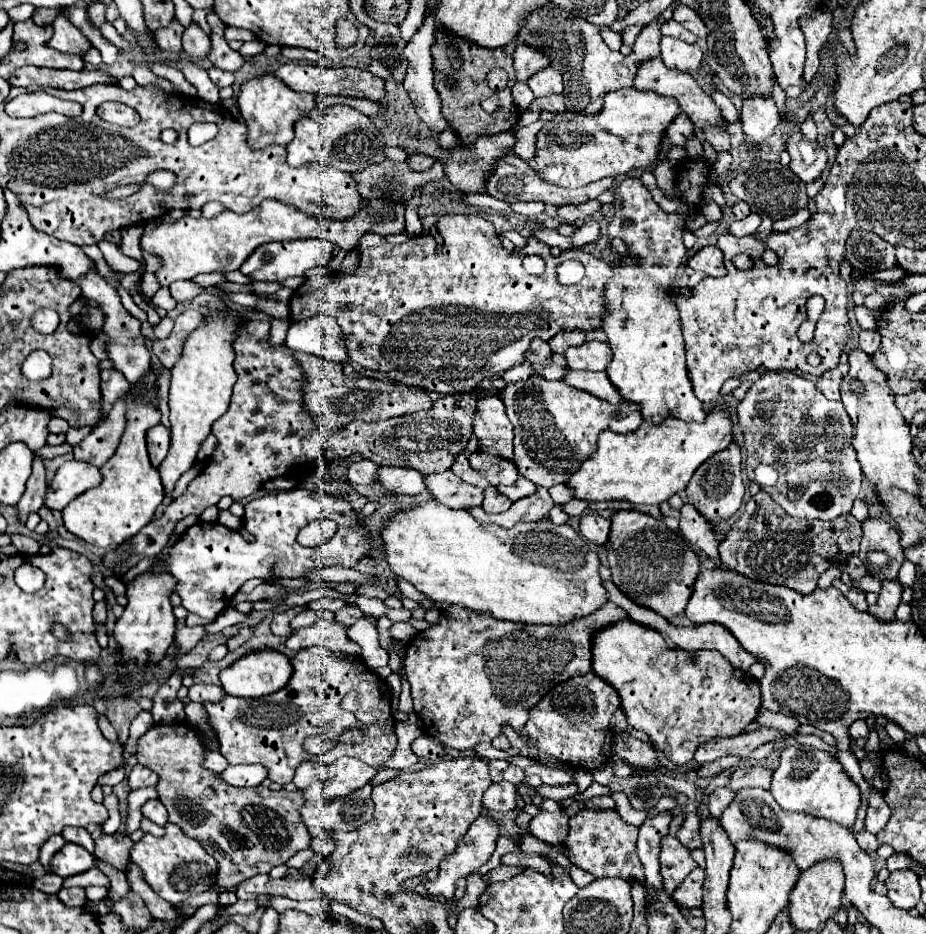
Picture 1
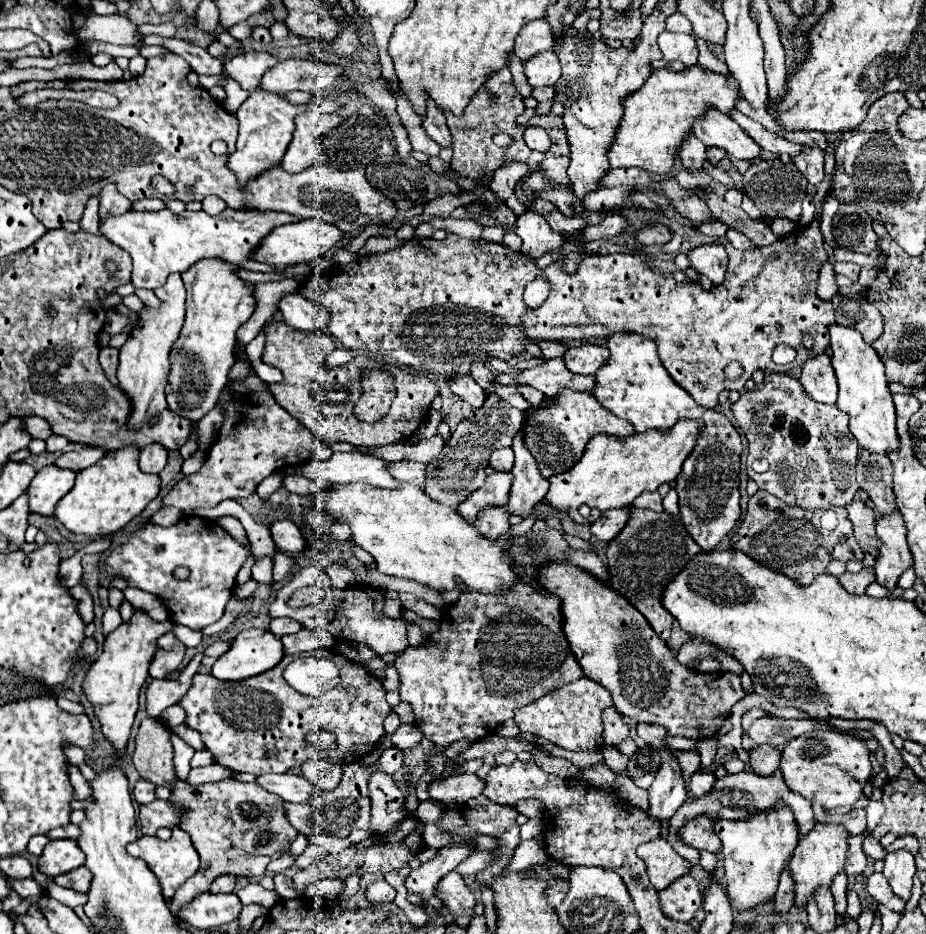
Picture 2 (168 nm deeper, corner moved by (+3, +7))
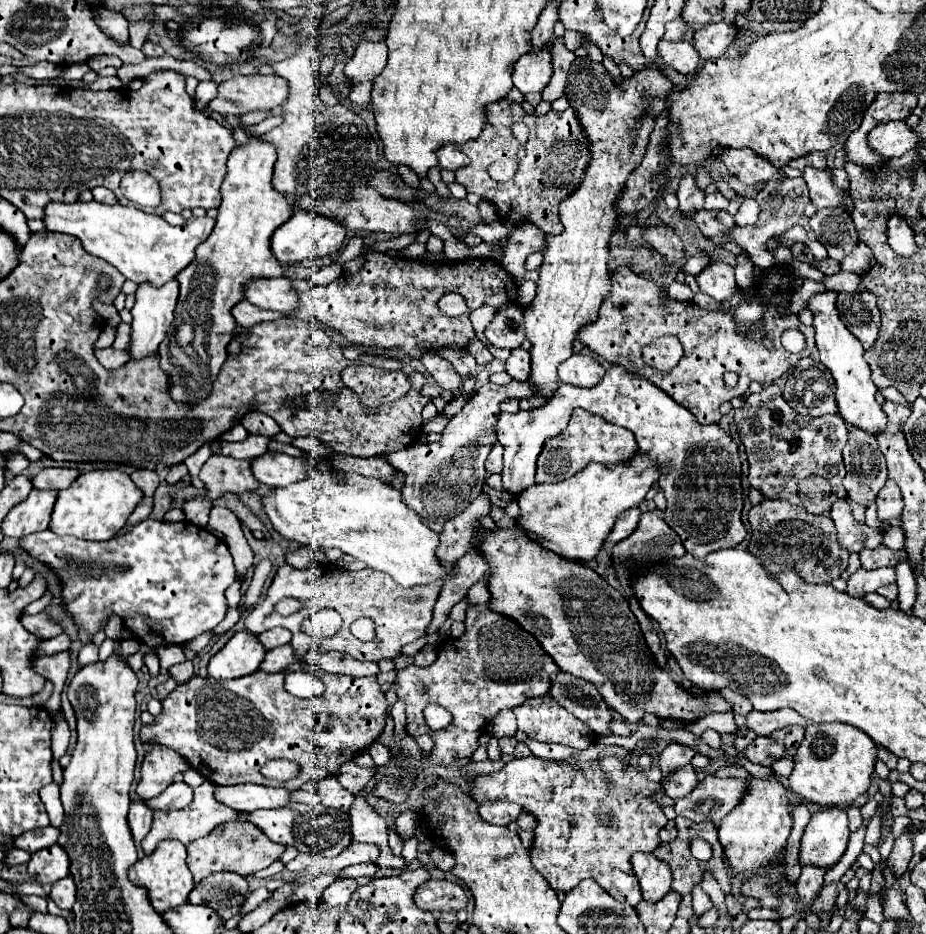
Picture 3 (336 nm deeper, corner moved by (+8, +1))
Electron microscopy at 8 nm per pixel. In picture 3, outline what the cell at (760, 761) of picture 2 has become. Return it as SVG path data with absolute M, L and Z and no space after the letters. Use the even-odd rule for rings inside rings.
M758 736L746 750L744 756L752 762L752 764L760 764L760 766L772 766L776 760L780 760L784 756L782 746L778 746L778 742L770 742L766 736Z

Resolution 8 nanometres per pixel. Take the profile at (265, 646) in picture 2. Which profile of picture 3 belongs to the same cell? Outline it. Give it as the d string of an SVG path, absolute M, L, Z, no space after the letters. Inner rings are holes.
M236 632L228 644L210 658L208 676L214 680L232 680L256 672L266 656L266 648L250 632Z

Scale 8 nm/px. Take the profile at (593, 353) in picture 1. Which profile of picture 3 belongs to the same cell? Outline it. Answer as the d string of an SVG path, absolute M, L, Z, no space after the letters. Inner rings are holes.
M572 354L568 360L564 360L558 366L558 376L564 384L572 384L572 386L584 386L584 388L592 388L600 382L604 374L602 364L588 354Z

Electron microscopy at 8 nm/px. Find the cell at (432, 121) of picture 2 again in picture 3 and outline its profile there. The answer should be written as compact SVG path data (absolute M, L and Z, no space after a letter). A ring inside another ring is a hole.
M440 146L436 154L438 154L438 166L446 170L458 170L468 164L468 158L460 150L456 150L456 146Z

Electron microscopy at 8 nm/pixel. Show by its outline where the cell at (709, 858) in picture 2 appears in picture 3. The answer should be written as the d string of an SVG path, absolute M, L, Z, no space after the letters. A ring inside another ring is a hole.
M706 872L704 876L702 876L702 890L710 896L710 900L718 906L718 904L722 904L724 902L724 892L722 892L722 888L718 886L718 880L710 874L710 872Z

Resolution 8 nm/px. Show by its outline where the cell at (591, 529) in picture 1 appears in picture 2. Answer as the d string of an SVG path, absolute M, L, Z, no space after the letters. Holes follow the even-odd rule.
M627 508L603 512L601 518L595 524L591 524L591 532L603 542L611 542L621 532L621 528L627 524L627 518L629 518Z

